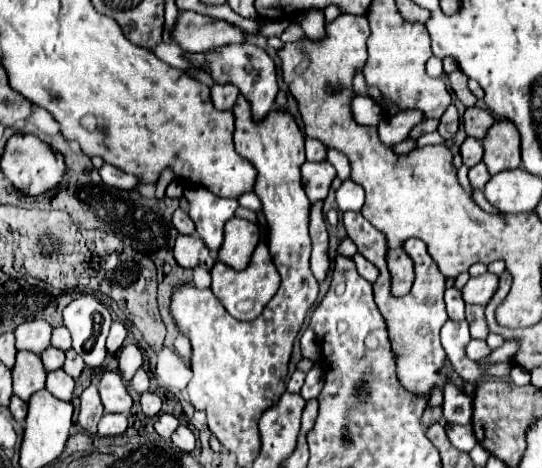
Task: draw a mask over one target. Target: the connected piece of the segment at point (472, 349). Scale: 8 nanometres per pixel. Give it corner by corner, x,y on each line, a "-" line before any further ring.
471,340
471,342
467,344
465,352
467,352
467,356
469,356
471,360
483,360
483,358
487,358
487,356
491,354
491,348
487,346
485,340

